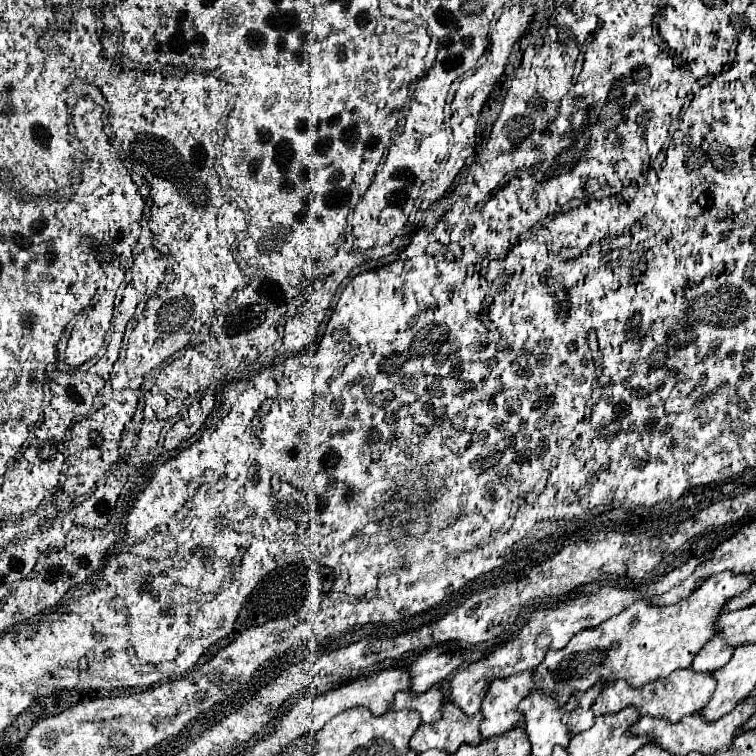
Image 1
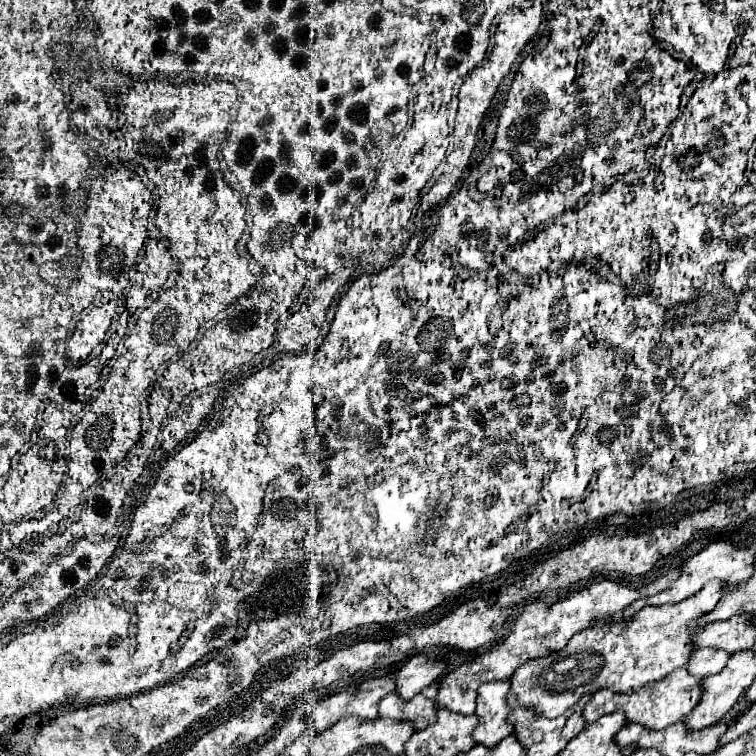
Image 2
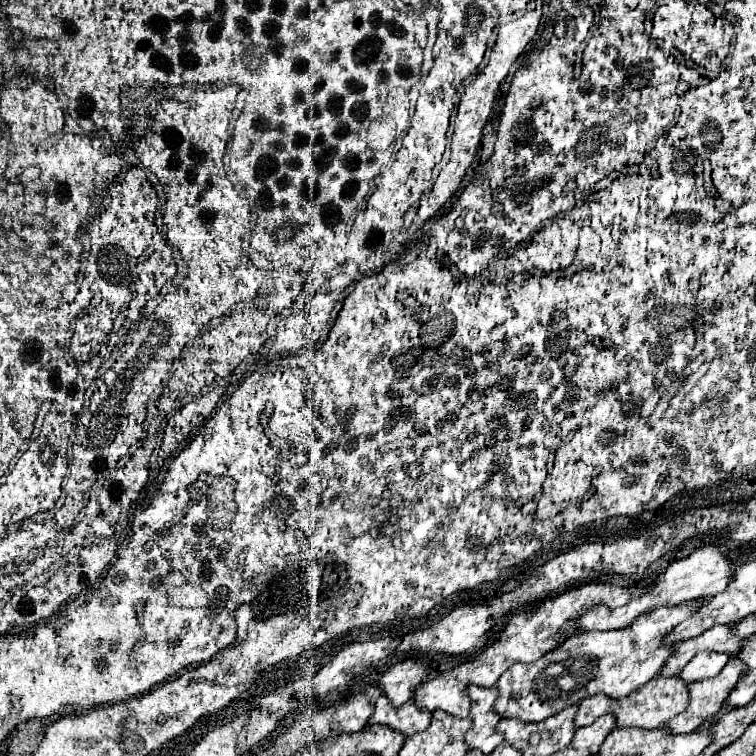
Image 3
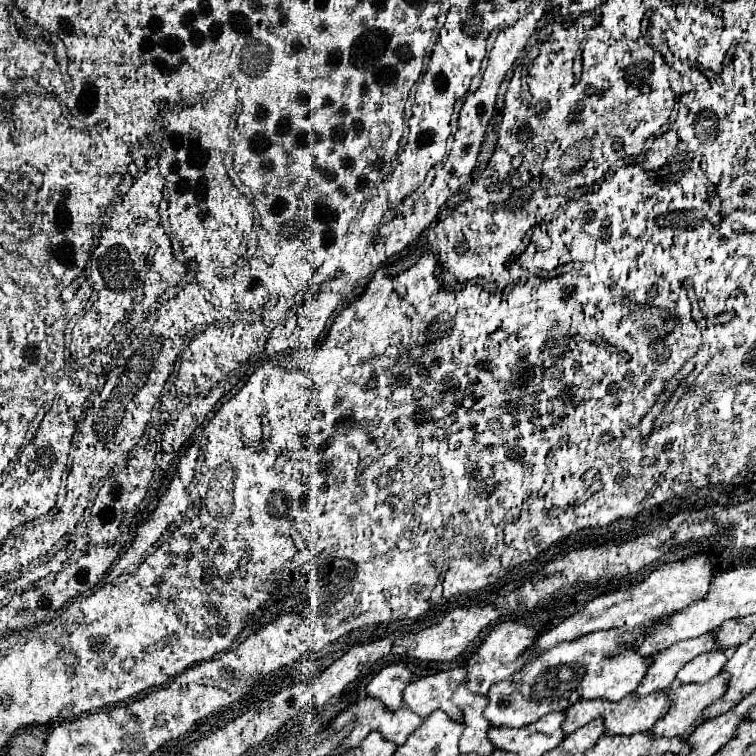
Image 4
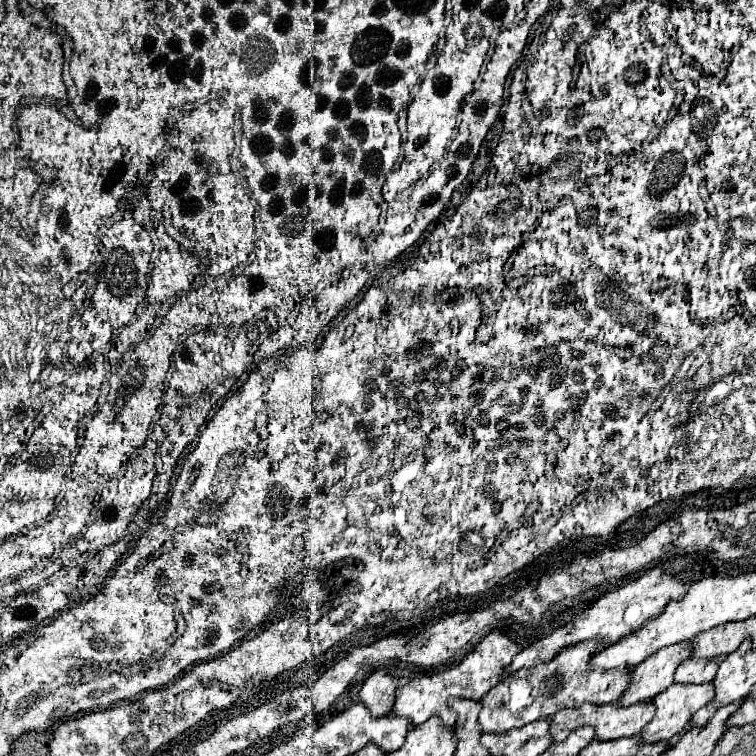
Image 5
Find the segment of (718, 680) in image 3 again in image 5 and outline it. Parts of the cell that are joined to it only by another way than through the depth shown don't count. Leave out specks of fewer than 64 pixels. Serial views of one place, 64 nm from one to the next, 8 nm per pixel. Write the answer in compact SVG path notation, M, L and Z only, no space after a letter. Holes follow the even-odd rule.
M672 684L650 702L656 708L654 718L640 730L640 740L670 742L686 728L688 718L712 698L712 684Z

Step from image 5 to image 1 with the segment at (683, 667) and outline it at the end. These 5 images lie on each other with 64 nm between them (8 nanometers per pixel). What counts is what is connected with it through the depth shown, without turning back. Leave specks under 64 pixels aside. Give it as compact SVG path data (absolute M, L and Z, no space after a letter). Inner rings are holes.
M710 640L694 658L692 662L692 670L694 672L716 672L722 666L728 664L730 656L732 656L732 648L728 648L726 644L720 644L720 640Z

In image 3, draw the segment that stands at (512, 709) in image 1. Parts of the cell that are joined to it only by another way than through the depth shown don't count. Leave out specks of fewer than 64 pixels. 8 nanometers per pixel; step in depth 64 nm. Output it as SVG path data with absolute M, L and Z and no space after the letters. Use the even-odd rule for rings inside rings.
M468 686L468 698L470 698L472 728L466 732L464 742L468 750L480 750L484 754L490 754L502 742L500 736L496 736L496 724L500 718L492 712L496 690Z

